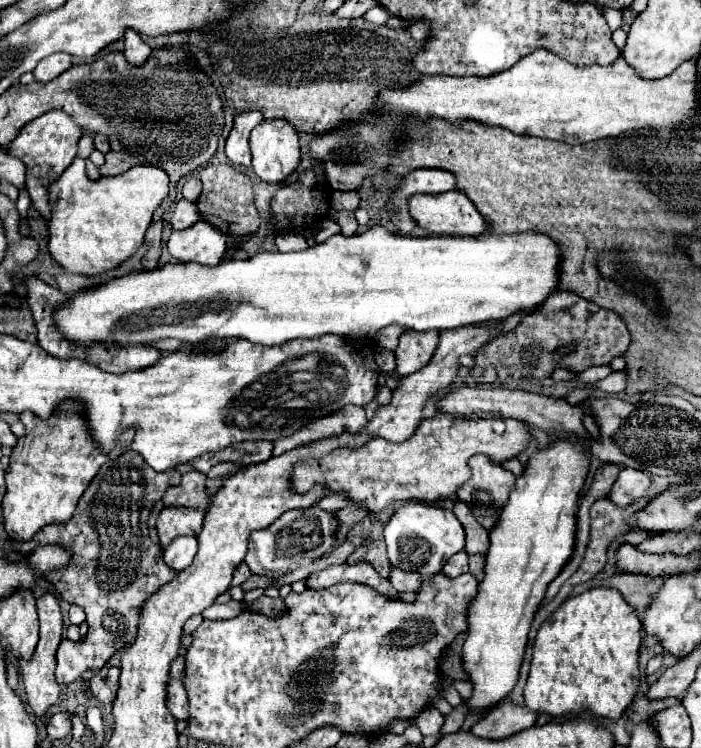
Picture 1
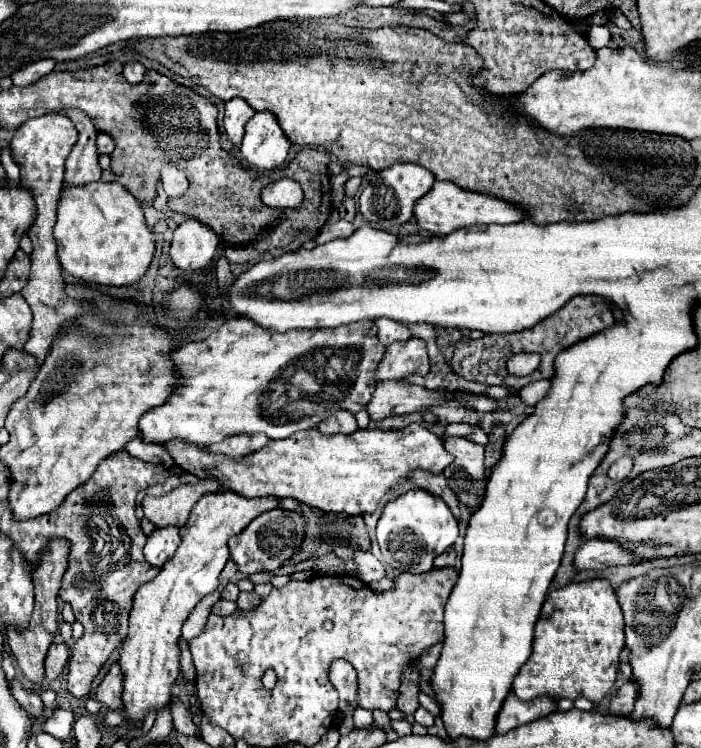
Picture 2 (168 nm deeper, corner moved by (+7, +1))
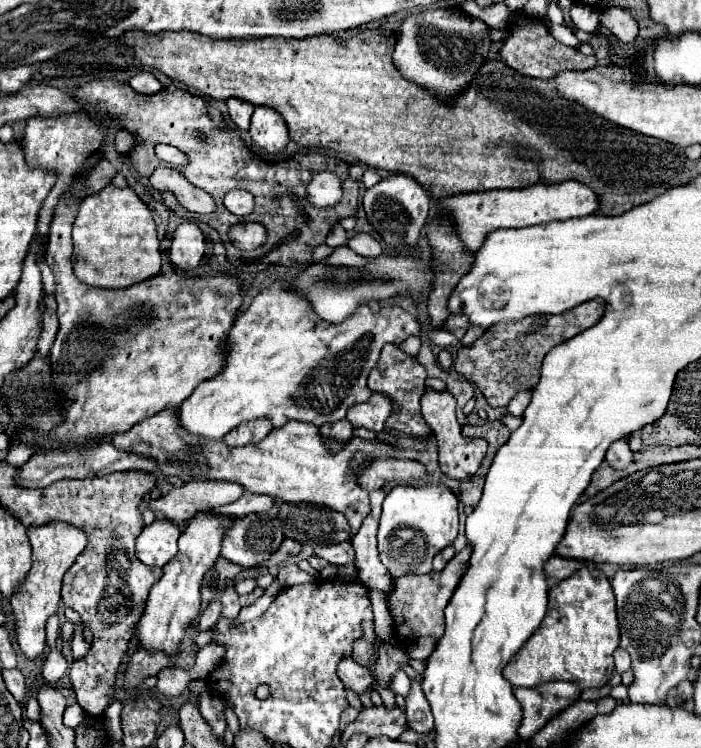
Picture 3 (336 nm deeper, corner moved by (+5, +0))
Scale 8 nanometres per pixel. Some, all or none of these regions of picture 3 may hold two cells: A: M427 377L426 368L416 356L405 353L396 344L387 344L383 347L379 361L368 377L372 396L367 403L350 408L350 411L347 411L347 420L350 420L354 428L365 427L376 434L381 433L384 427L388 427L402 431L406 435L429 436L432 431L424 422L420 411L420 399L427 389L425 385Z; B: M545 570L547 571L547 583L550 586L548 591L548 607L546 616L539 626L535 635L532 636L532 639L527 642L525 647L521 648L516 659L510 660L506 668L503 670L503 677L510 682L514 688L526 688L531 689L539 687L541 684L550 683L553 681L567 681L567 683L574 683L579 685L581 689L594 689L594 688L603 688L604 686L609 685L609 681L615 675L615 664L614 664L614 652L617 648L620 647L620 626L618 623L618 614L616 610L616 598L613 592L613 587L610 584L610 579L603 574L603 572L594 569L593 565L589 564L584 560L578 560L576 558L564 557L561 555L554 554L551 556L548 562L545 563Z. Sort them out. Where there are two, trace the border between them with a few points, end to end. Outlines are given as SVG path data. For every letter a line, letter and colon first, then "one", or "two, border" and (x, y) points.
A: two, border (372, 393), (381, 391), (392, 400), (392, 412), (385, 421), (386, 426)
B: two, border (587, 564), (583, 565), (572, 576), (567, 576), (550, 587)

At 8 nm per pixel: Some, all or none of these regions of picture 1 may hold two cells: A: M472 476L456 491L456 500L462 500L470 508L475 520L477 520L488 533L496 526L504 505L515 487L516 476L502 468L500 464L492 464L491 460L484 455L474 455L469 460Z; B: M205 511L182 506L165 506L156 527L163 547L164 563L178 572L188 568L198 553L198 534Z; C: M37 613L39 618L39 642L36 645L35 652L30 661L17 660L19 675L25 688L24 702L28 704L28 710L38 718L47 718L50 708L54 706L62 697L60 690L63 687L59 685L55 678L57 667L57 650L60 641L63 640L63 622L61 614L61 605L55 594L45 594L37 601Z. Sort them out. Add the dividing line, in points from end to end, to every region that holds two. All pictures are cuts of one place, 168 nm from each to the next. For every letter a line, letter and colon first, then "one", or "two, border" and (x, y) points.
A: one
B: two, border (196, 537), (193, 535), (179, 535), (163, 547)
C: one

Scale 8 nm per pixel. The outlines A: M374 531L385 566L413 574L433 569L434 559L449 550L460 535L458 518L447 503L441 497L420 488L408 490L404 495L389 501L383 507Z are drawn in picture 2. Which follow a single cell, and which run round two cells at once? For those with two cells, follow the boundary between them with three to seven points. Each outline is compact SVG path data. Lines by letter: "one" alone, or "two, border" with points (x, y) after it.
A: one

